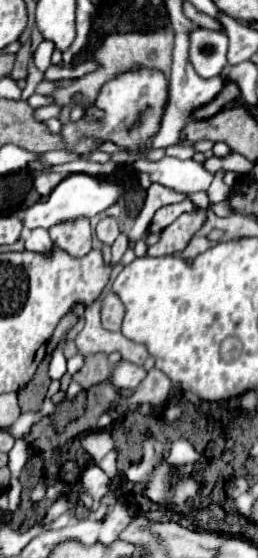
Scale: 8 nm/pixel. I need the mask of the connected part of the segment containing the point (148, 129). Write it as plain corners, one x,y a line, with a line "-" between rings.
140,68
134,72
124,72
118,78
110,80
100,96
96,98
96,106
104,110
104,118
100,122
72,122
68,118
70,108
72,106
64,106
60,120
64,122
64,130
62,136
66,140
66,150
70,152
88,152
94,150
96,140
112,140
118,146
122,146
124,150
136,150
140,148
140,144
156,134
156,130
160,128
160,120
164,114
164,104
168,98
168,82
164,78
164,74
160,74
158,70
148,70
148,68

